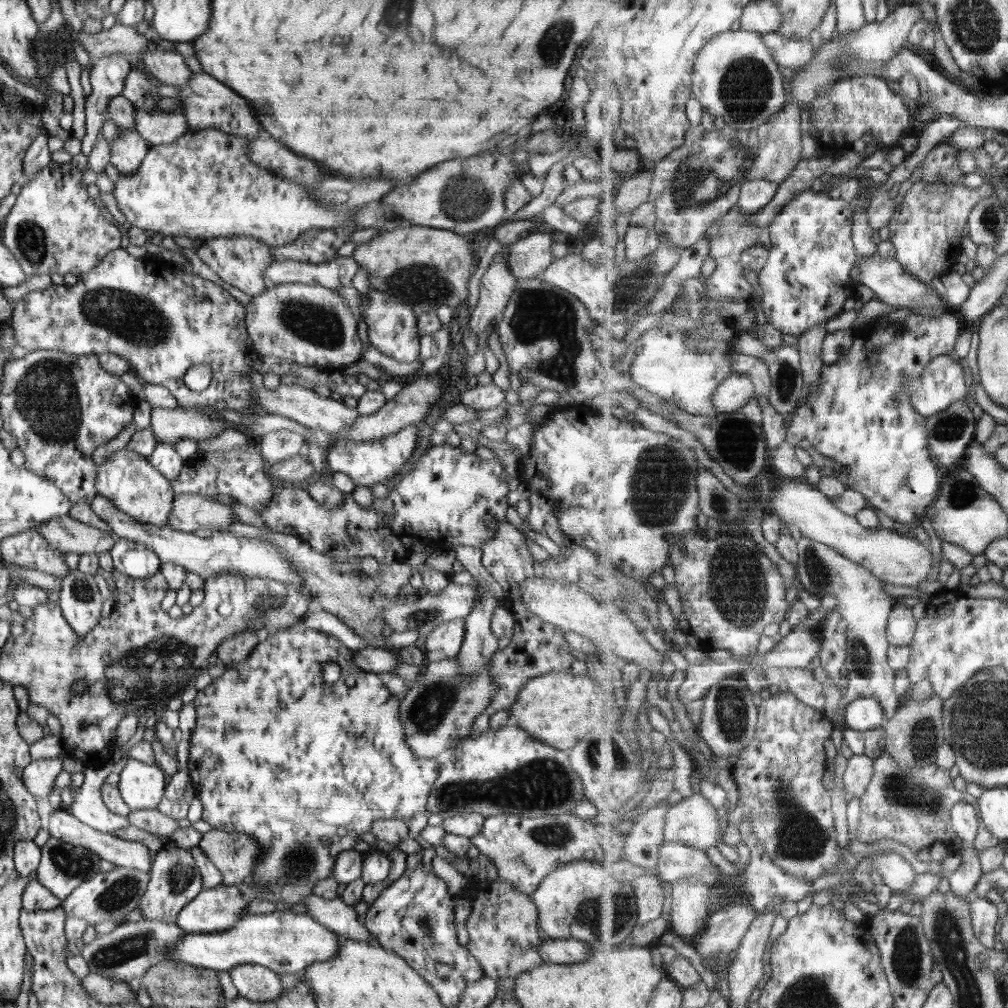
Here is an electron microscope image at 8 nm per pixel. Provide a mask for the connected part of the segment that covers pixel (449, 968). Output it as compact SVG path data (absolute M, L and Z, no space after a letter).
M419 864L416 869L408 869L388 885L374 903L368 907L364 918L365 927L373 934L379 944L387 950L400 955L434 990L444 1006L457 1006L464 989L485 975L479 962L469 950L458 943L454 930L454 895L446 889L446 883L431 870L424 870Z

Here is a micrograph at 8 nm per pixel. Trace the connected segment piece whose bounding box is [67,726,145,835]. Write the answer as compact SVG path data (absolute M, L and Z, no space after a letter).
M138 726L135 734L124 743L122 750L123 760L118 764L112 762L99 763L96 766L87 765L85 769L85 779L74 792L74 801L67 808L72 816L75 816L80 822L87 824L94 830L103 833L115 834L115 830L124 828L130 824L127 816L118 816L108 810L103 798L101 797L101 786L105 783L105 778L114 772L120 774L128 758L128 751L136 743L143 740L145 727Z

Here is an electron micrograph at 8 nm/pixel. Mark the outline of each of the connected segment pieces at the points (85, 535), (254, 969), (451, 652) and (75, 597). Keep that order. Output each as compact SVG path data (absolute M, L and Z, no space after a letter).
M69 514L43 522L38 529L58 550L74 554L108 552L118 537L114 533L91 527Z
M241 964L228 971L240 997L252 1002L266 1002L282 996L279 974L265 966Z
M452 620L440 624L420 641L426 664L438 663L456 657L464 641L465 620Z
M78 569L62 578L61 589L58 592L59 605L63 618L78 636L84 636L98 624L102 614L102 595L96 585L93 574L84 574Z

